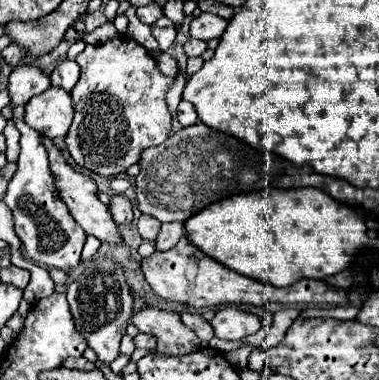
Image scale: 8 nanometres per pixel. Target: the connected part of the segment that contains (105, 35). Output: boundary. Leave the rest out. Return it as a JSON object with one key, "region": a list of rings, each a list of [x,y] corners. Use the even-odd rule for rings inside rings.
{"region":[[[105,22],[102,26],[96,28],[93,32],[83,35],[82,39],[87,44],[101,44],[105,43],[115,37],[118,37],[120,33],[116,29],[114,23]]]}

